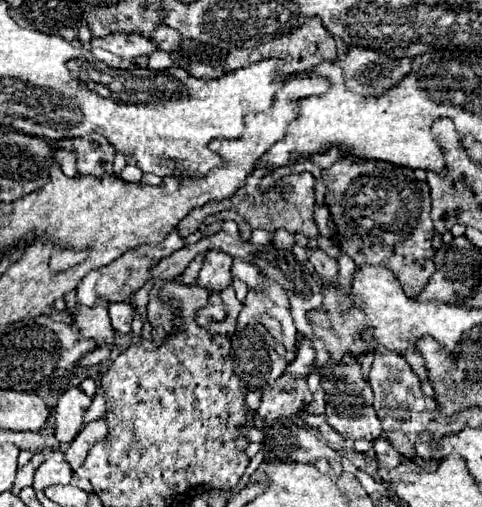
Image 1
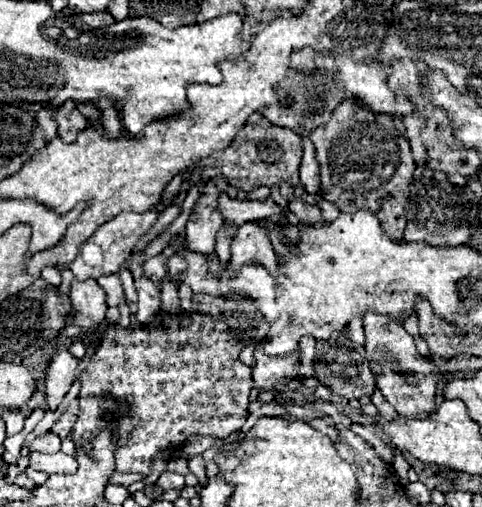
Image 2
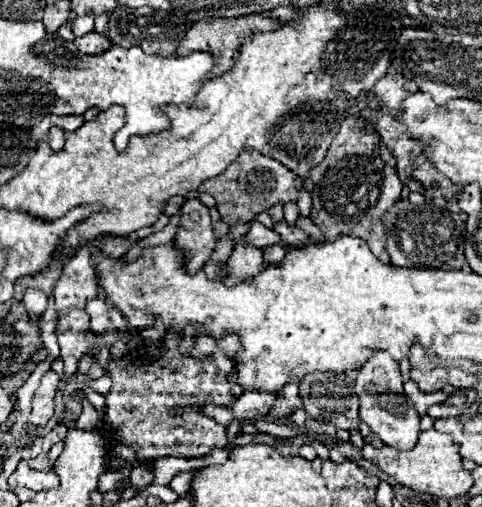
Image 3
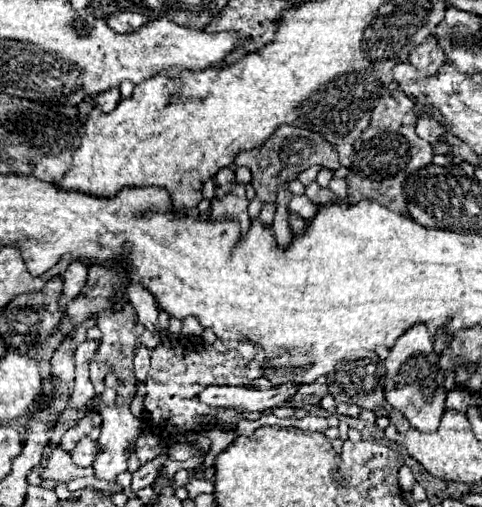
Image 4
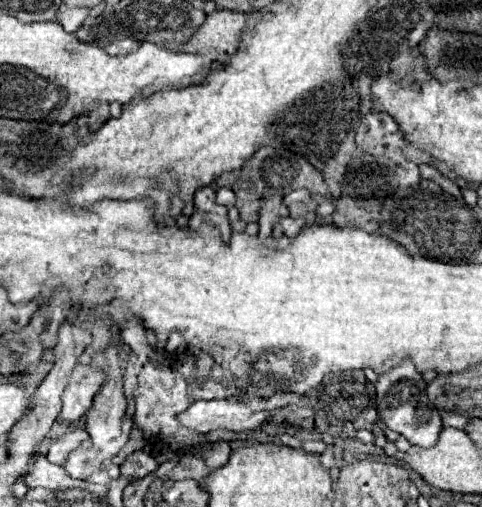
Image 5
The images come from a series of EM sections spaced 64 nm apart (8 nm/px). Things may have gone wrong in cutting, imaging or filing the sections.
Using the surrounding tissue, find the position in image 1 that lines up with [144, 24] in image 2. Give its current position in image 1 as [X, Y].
[167, 73]

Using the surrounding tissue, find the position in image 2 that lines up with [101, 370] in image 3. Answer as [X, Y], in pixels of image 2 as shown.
[119, 348]

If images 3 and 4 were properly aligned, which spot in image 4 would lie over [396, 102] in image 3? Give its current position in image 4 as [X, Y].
[429, 78]

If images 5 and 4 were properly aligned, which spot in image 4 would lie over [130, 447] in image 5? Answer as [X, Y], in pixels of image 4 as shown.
[140, 430]

